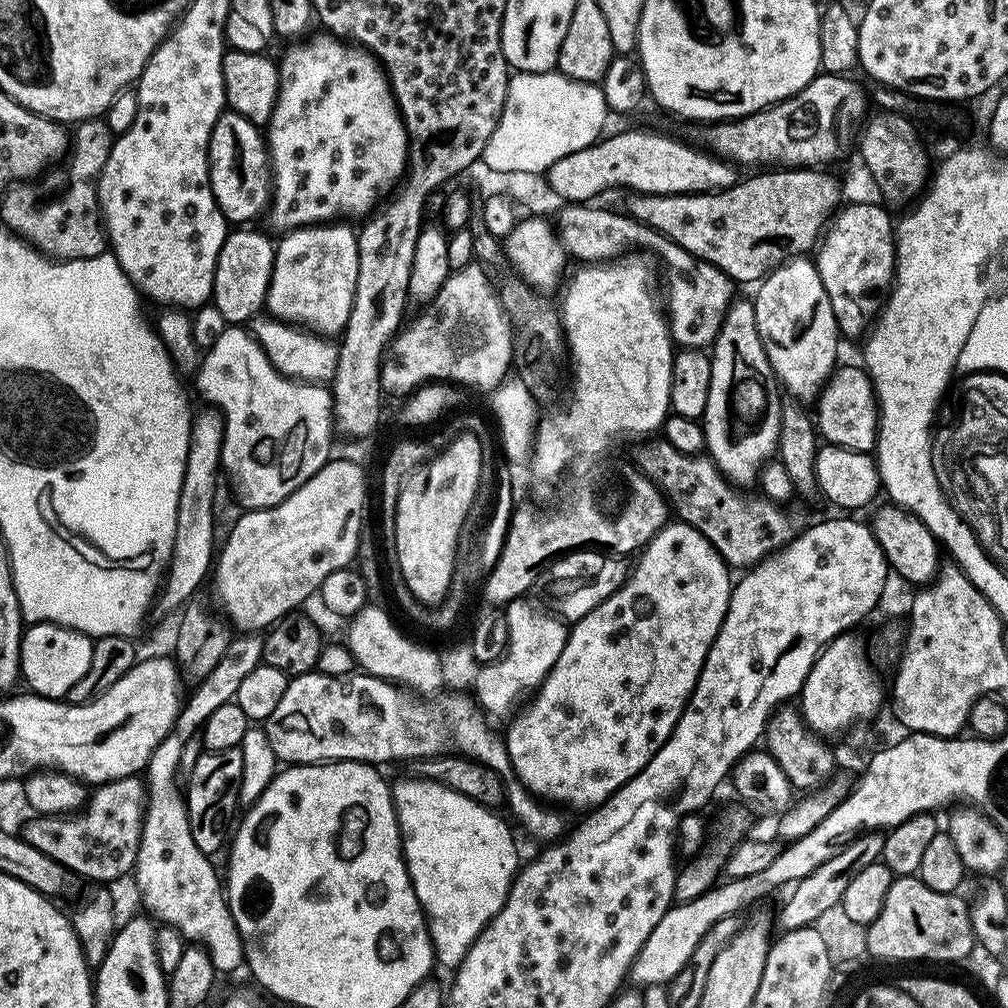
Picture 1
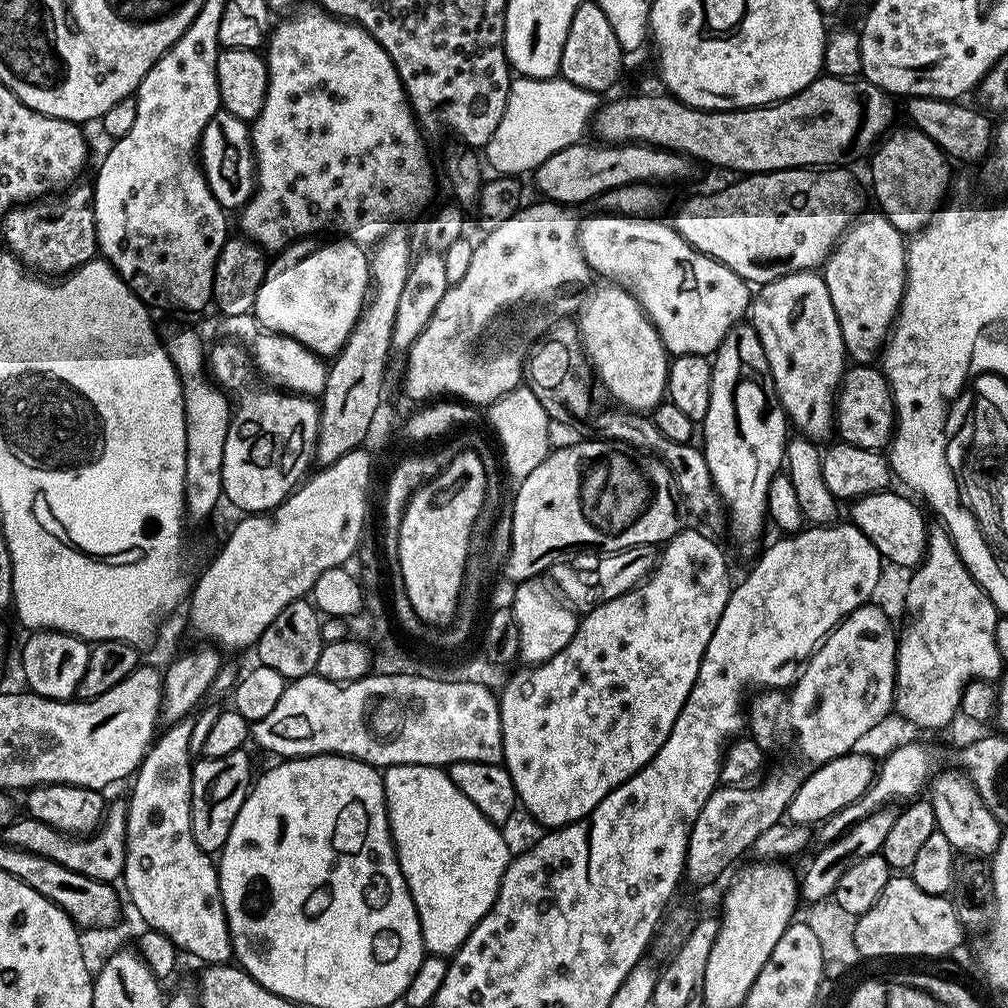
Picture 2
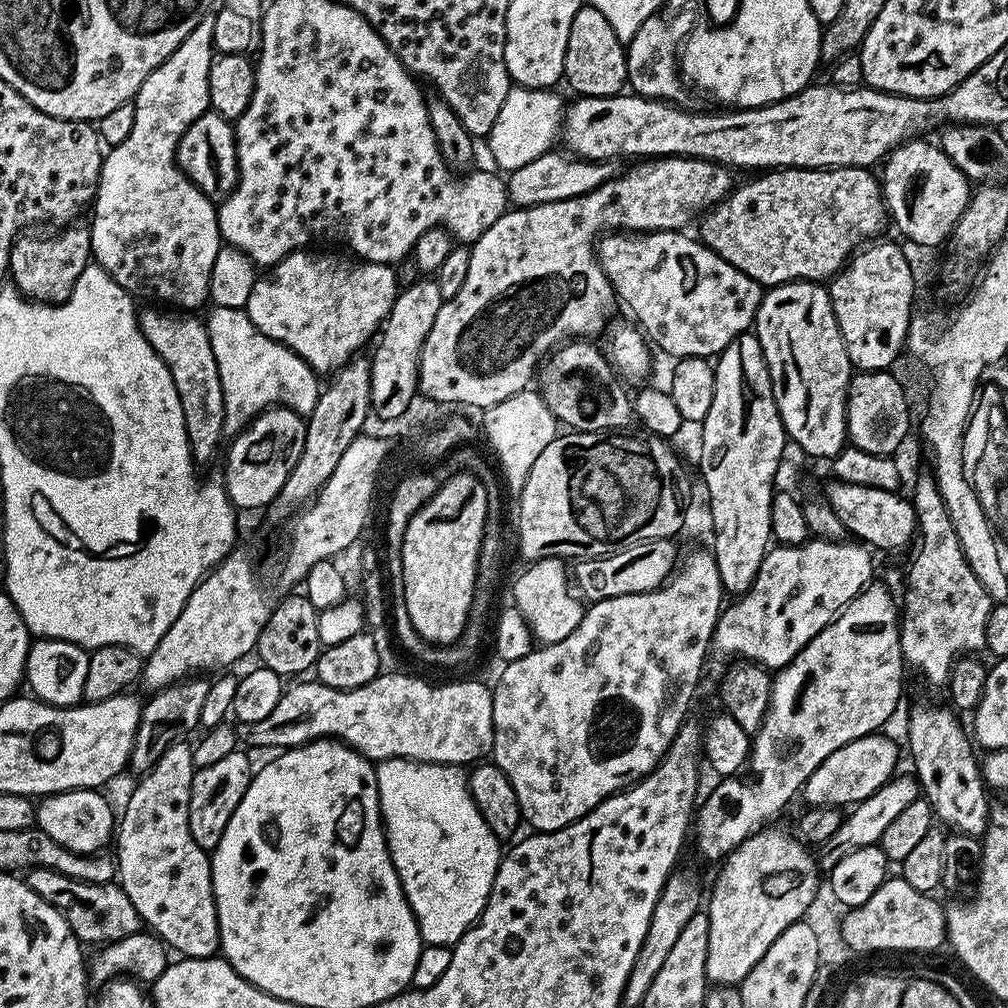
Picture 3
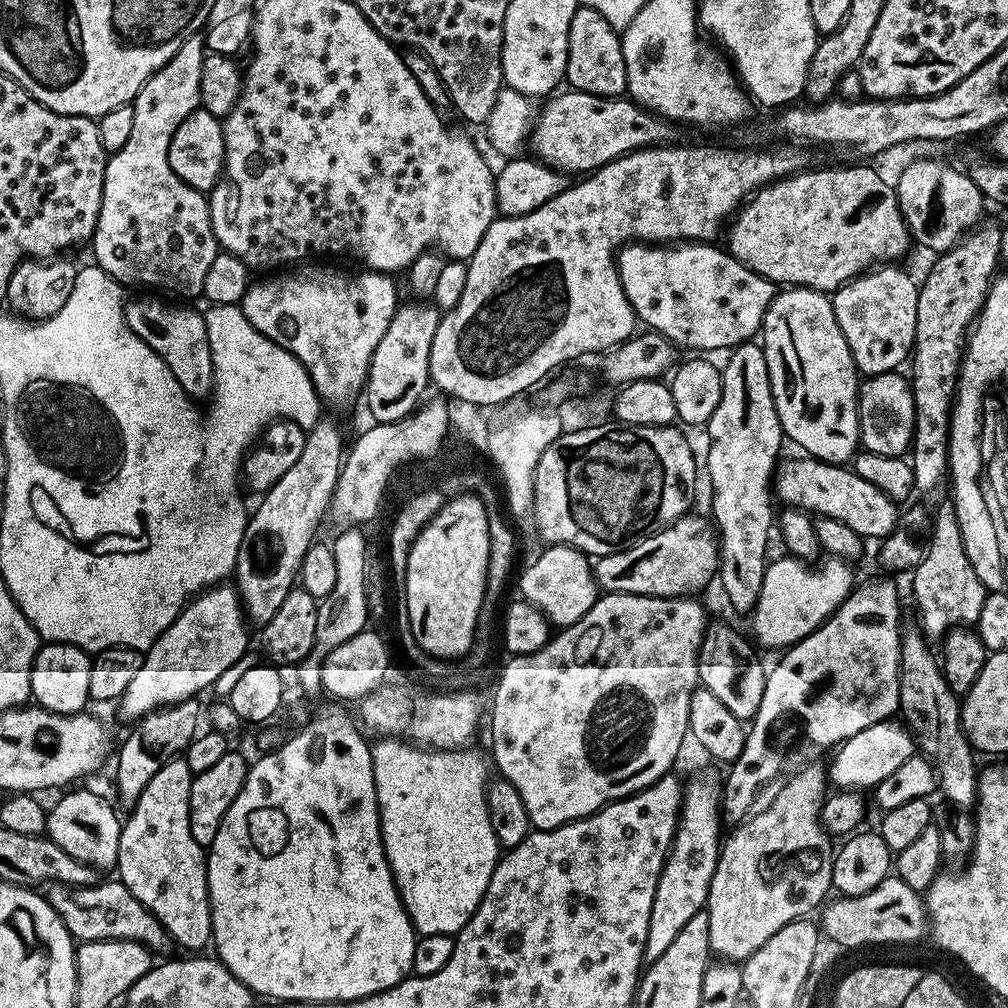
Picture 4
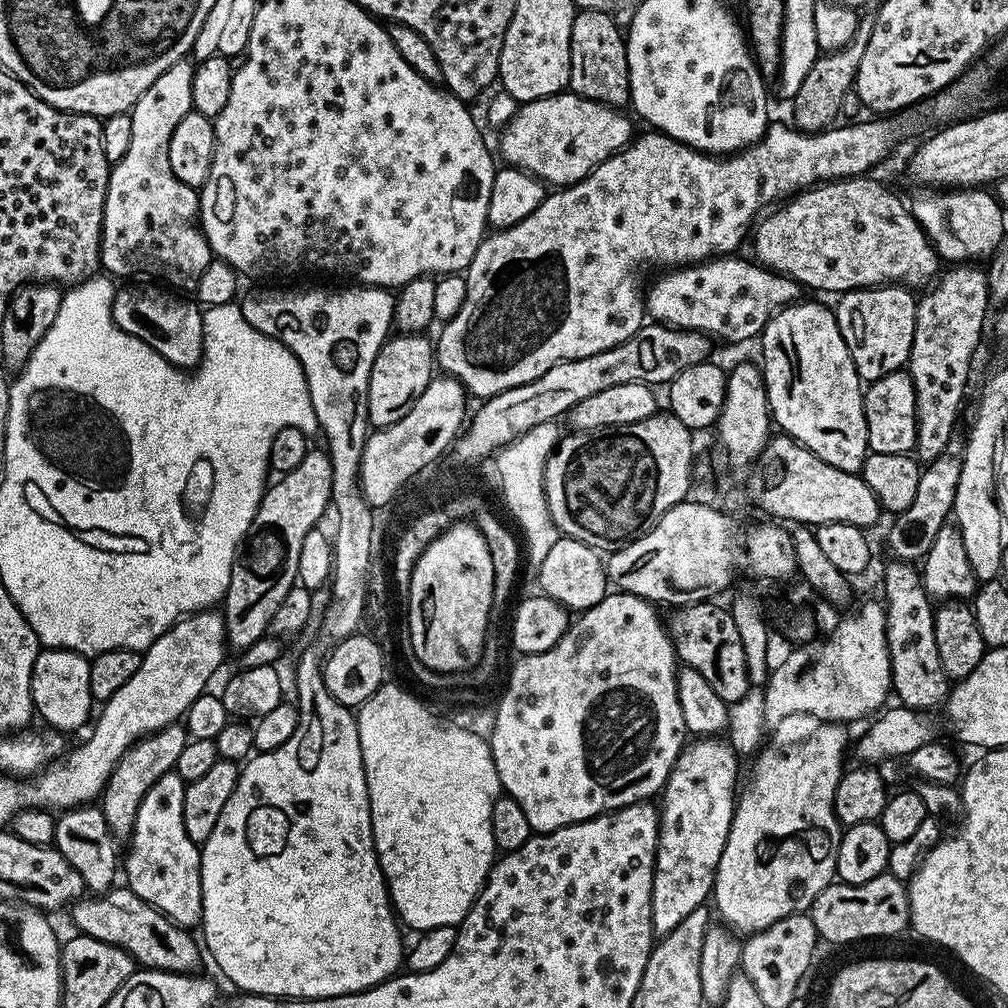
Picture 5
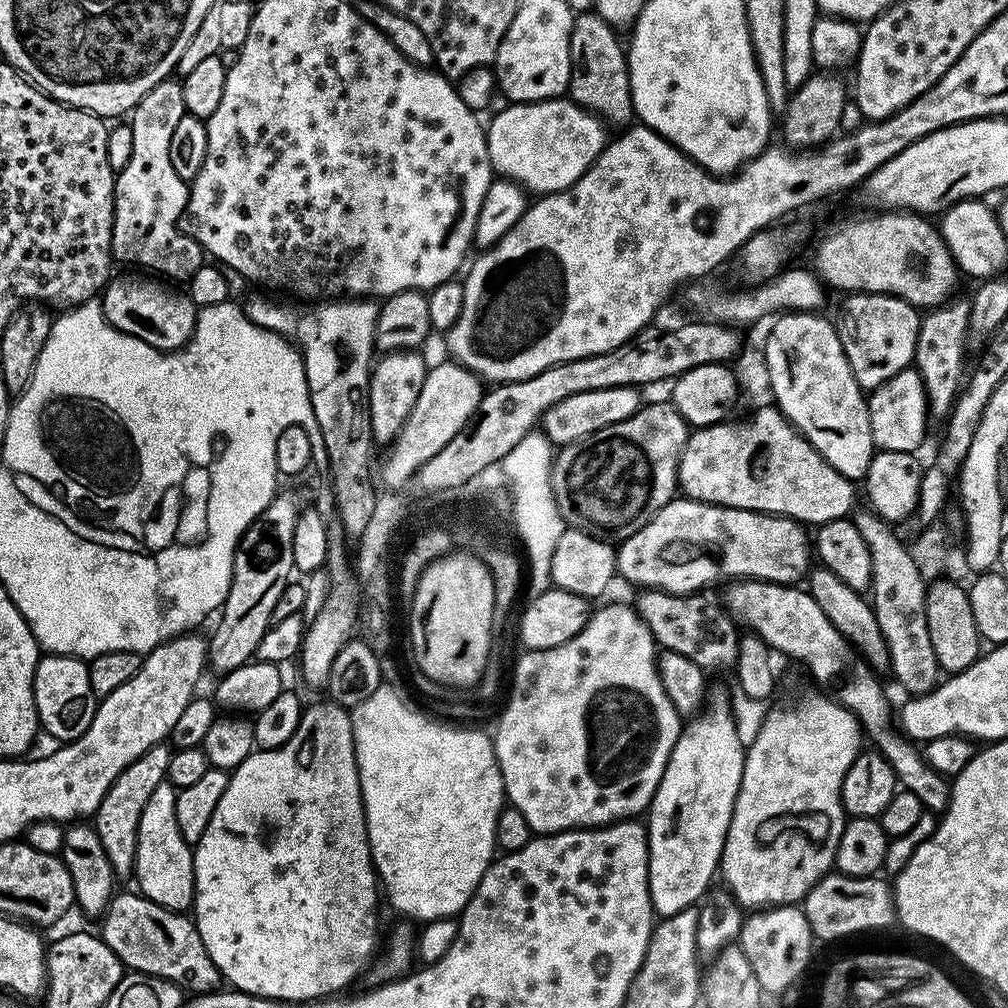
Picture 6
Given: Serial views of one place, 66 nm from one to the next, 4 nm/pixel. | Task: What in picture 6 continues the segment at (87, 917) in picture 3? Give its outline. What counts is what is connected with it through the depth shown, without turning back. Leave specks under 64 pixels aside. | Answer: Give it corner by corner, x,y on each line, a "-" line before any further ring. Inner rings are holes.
131,891
113,895
98,929
100,939
118,956
125,969
168,980
192,994
217,991
222,977
210,954
206,954
195,919
182,912
166,910
166,906
150,902
139,891

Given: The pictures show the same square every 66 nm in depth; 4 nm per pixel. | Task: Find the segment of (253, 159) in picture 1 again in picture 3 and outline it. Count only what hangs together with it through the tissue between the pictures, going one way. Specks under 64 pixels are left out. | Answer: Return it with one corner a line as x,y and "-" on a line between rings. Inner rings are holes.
206,111
202,118
198,118
190,124
186,134
176,147
176,163
188,177
207,194
209,200
213,202
222,202
236,188
236,183
240,180
240,171
238,170
238,158
236,157
236,129
233,121
222,118
214,111

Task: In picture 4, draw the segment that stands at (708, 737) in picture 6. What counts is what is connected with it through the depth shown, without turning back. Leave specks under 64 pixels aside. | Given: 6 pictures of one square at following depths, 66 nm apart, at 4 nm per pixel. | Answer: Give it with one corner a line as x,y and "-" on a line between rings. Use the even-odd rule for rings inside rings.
696,776
692,781
683,785
684,799
680,806
680,822
672,836
672,847
668,849
668,856
664,860
664,869
658,878
658,886
654,894
654,906
650,910
650,926
646,930
646,946
644,947
645,961
651,962
662,958
662,954
678,938
682,926
694,918
694,914
705,911
708,902
710,882
714,878
716,863
720,857
722,847
722,832
720,836
720,793
722,791
718,780
712,776

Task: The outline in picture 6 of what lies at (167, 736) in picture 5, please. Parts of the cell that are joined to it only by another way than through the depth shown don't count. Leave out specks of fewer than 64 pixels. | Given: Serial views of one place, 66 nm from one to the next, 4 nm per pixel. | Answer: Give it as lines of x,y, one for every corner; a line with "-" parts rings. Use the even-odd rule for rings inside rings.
167,743
155,744
146,754
142,754
106,790
102,802
94,817
94,827
102,842
102,850
106,850
106,858
110,858
112,871
117,877
131,877
136,870
136,851
138,850
138,822
142,822
142,810
146,810
146,802
150,794
160,784
165,783
173,749

